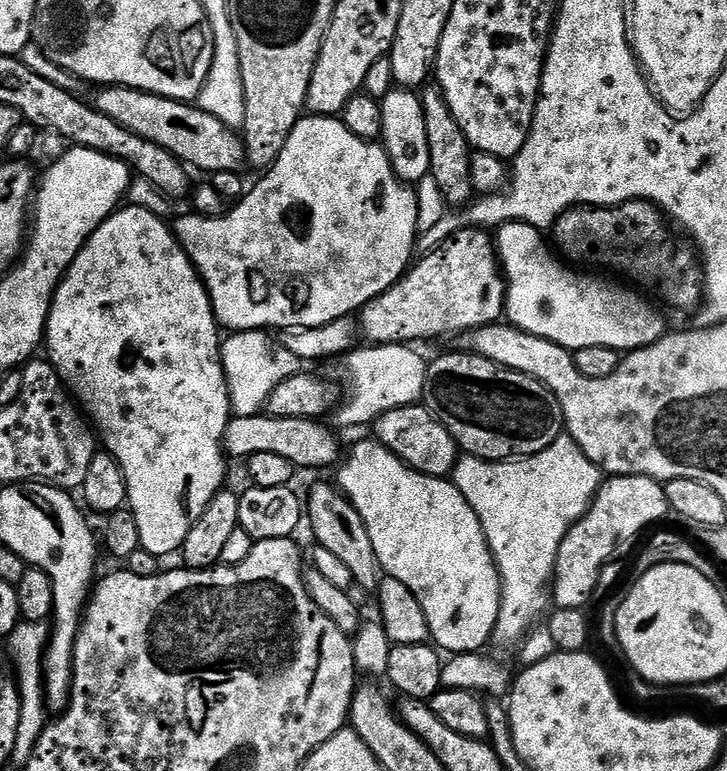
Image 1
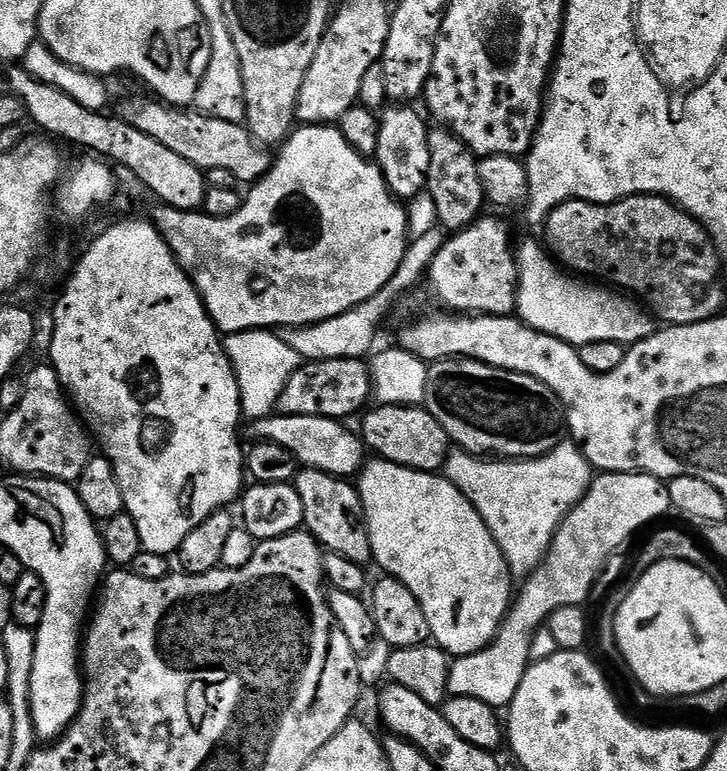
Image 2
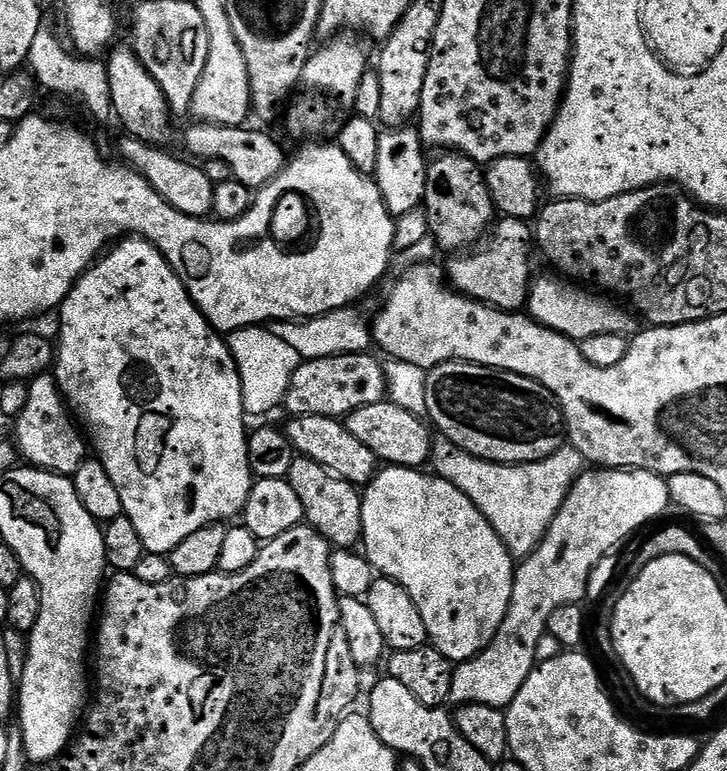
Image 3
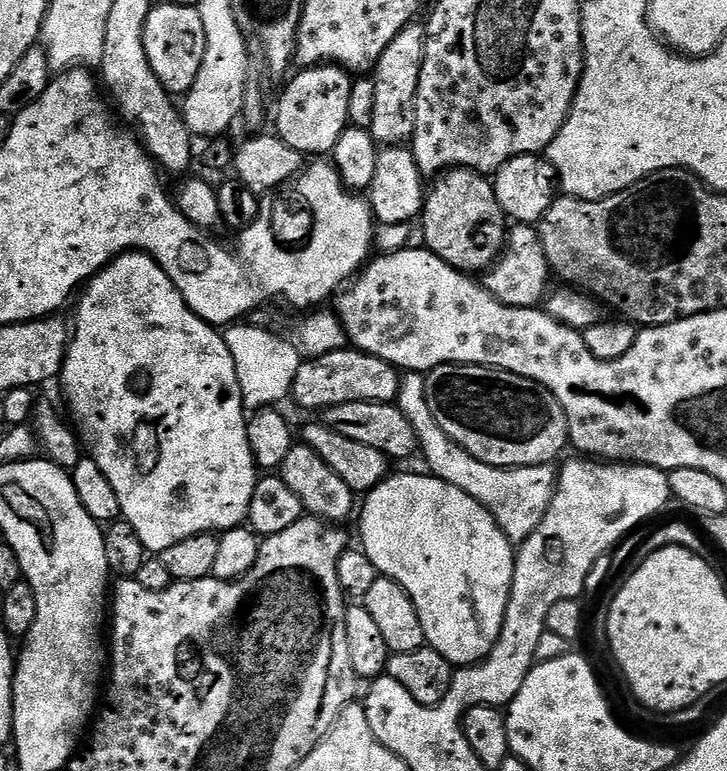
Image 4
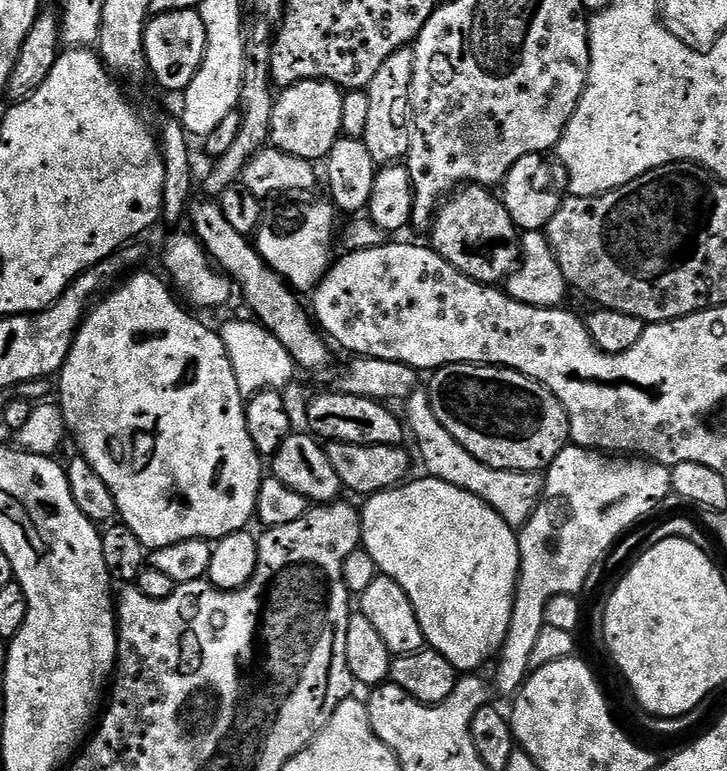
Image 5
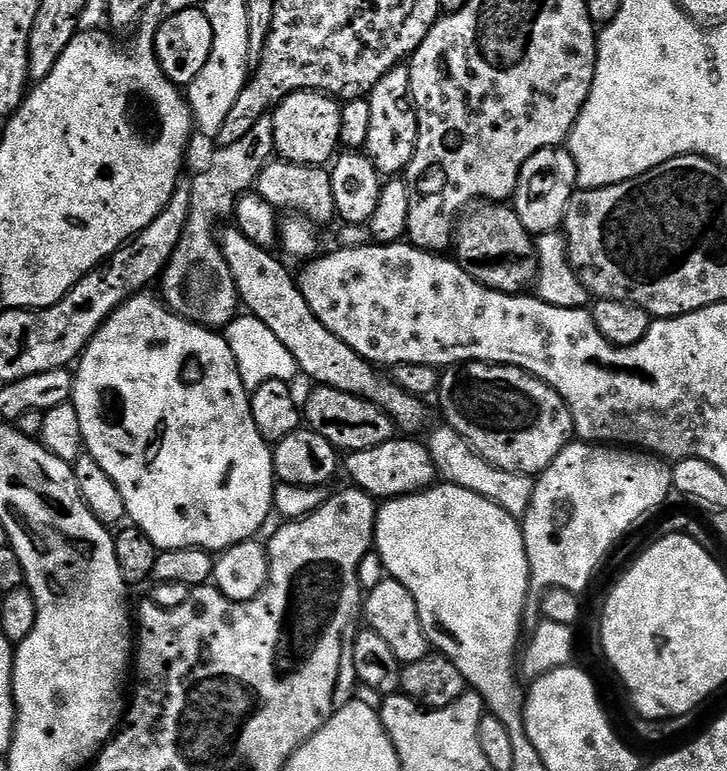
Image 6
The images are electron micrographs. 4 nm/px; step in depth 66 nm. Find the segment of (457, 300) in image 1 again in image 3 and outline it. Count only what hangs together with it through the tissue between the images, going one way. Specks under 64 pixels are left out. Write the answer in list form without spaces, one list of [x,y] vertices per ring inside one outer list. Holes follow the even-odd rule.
[[[505,216],[495,221],[494,231],[483,243],[473,247],[467,254],[456,254],[449,259],[452,261],[448,264],[446,276],[451,287],[472,300],[479,300],[489,308],[500,308],[503,312],[520,312],[527,305],[534,279],[532,252],[534,232],[529,221]]]

